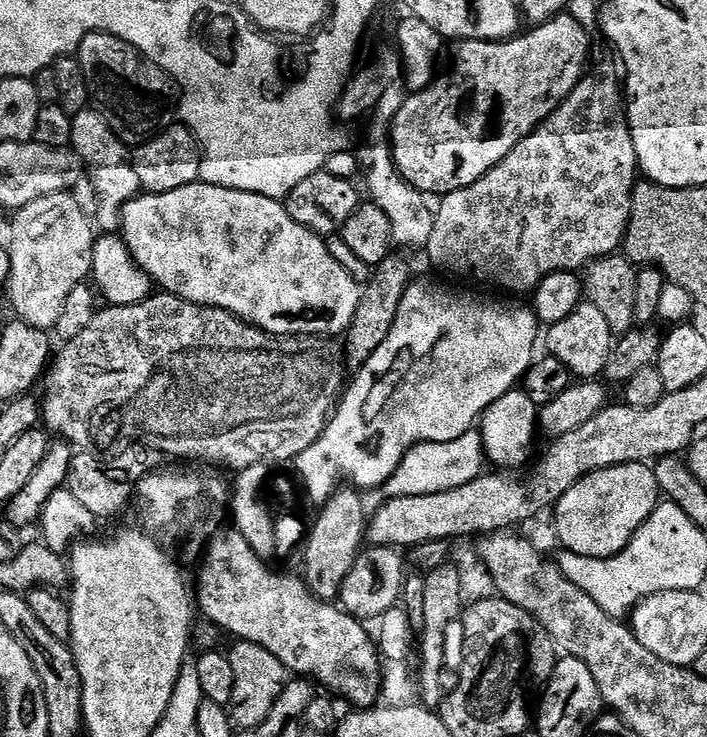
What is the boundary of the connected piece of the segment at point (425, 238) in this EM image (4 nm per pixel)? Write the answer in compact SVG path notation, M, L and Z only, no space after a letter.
M382 100L384 104L378 102L374 115L371 117L372 129L368 132L368 144L364 149L358 152L359 167L365 172L368 171L368 196L369 201L375 202L377 206L390 218L392 227L393 245L404 248L423 249L430 242L430 230L434 230L436 221L433 209L424 205L425 197L420 194L408 194L412 196L392 196L396 192L395 184L398 186L404 184L402 174L392 157L392 145L389 143L392 123L402 110L403 104L396 104L396 100Z

